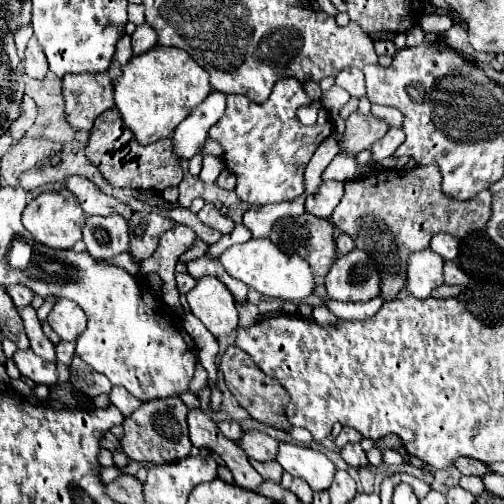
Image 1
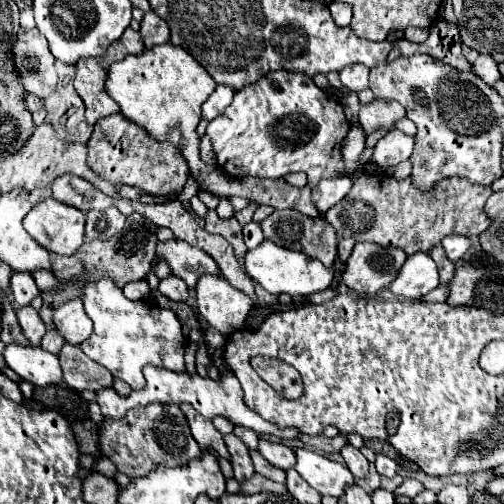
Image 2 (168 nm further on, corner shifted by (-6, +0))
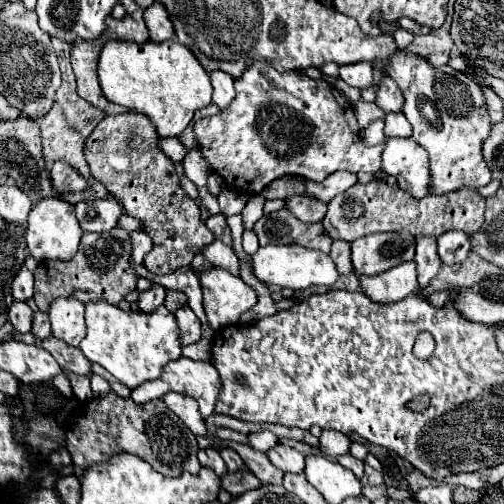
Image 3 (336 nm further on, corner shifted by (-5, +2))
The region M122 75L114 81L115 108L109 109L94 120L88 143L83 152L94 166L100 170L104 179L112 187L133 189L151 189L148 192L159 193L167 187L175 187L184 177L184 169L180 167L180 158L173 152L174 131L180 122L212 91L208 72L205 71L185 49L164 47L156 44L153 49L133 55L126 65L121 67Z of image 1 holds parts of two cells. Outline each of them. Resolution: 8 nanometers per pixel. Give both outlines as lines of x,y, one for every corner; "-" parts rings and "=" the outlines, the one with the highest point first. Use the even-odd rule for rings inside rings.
156,44
142,55
133,55
121,69
122,75
116,78
113,87
115,108
143,146
171,139
178,124
212,91
208,72
185,49
=
116,108
109,109
94,120
89,138
83,148
84,155
112,187
127,187
138,192
141,192
140,189
151,189
148,192
159,193
167,187
178,186
184,177
181,159
173,152
172,138
158,140
147,146
140,145

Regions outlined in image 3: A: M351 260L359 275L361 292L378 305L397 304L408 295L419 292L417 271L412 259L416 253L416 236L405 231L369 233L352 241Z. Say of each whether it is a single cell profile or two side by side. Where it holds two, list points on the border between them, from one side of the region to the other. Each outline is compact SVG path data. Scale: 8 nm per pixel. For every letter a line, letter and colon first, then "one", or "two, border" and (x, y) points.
A: two, border (411, 261), (405, 261), (376, 274), (359, 276)

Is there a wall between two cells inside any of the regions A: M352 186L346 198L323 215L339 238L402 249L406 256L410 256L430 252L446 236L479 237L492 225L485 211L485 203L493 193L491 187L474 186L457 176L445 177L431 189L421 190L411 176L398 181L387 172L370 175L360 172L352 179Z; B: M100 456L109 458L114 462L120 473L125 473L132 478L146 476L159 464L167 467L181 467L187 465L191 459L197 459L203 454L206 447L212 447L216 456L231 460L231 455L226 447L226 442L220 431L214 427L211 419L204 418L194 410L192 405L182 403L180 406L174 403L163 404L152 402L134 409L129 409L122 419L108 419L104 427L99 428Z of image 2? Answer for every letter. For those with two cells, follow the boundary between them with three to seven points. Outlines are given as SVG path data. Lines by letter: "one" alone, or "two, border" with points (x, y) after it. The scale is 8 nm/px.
A: one
B: two, border (179, 406), (187, 420), (191, 436), (203, 451)

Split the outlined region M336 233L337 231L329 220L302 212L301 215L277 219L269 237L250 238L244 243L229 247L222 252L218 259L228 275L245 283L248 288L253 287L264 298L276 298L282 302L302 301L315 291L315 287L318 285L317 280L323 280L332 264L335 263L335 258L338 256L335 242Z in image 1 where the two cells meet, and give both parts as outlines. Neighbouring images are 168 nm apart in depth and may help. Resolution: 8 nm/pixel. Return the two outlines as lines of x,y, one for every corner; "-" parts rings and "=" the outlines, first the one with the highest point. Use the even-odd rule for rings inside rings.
302,212
301,215
277,219
267,239
270,239
272,244
276,245
284,254
296,254
308,260
315,278
323,280
338,256
335,242
336,233
337,231
329,220
315,217
308,212
=
267,238
253,239
229,247
218,257
221,266
232,278
253,287
264,298
276,298
285,301
302,301
306,299
318,285
318,281
309,267
308,260
300,255
284,254

